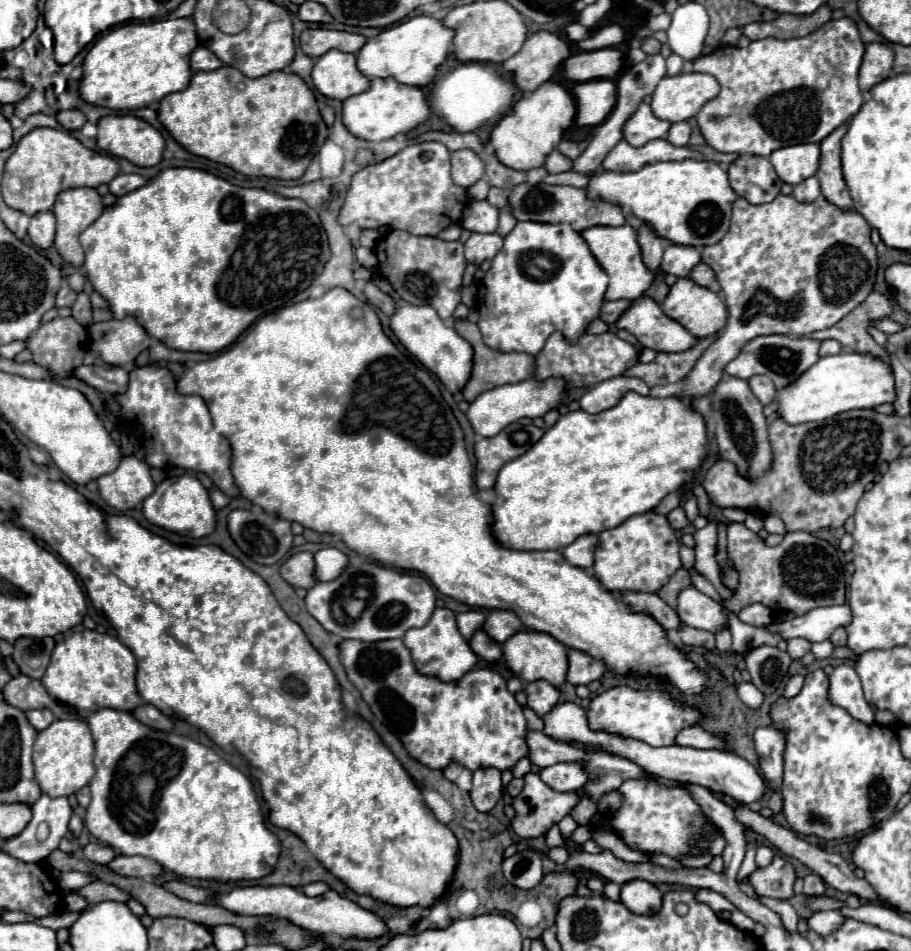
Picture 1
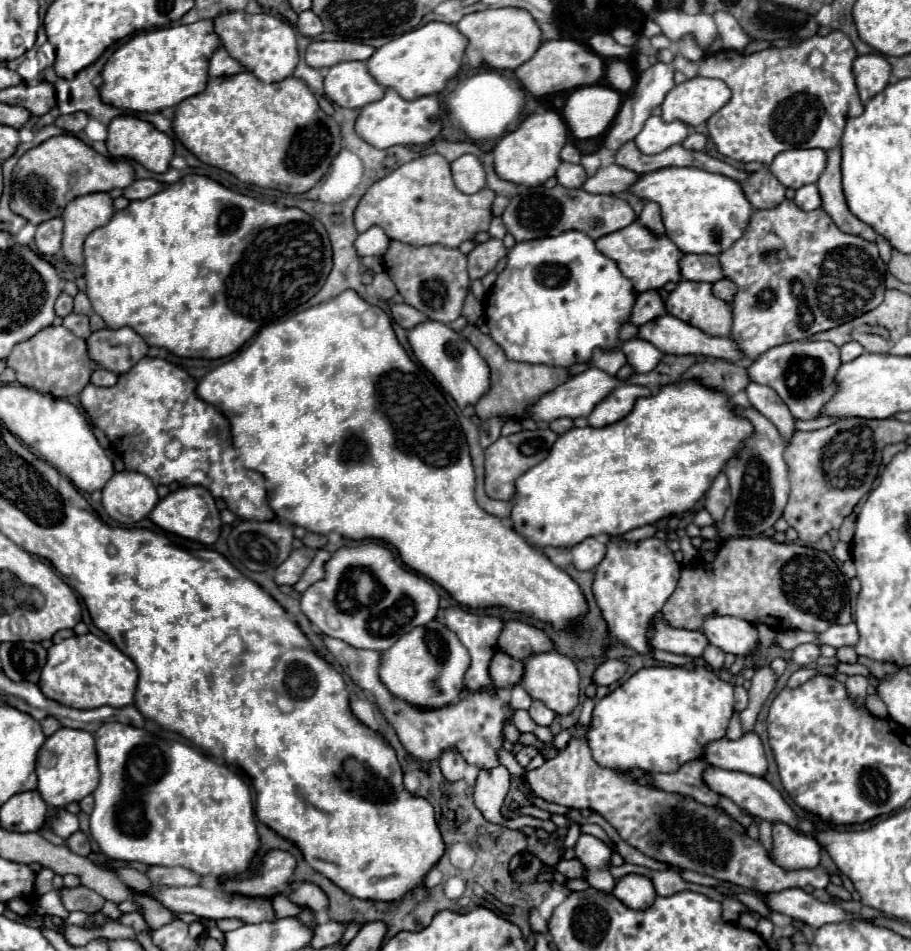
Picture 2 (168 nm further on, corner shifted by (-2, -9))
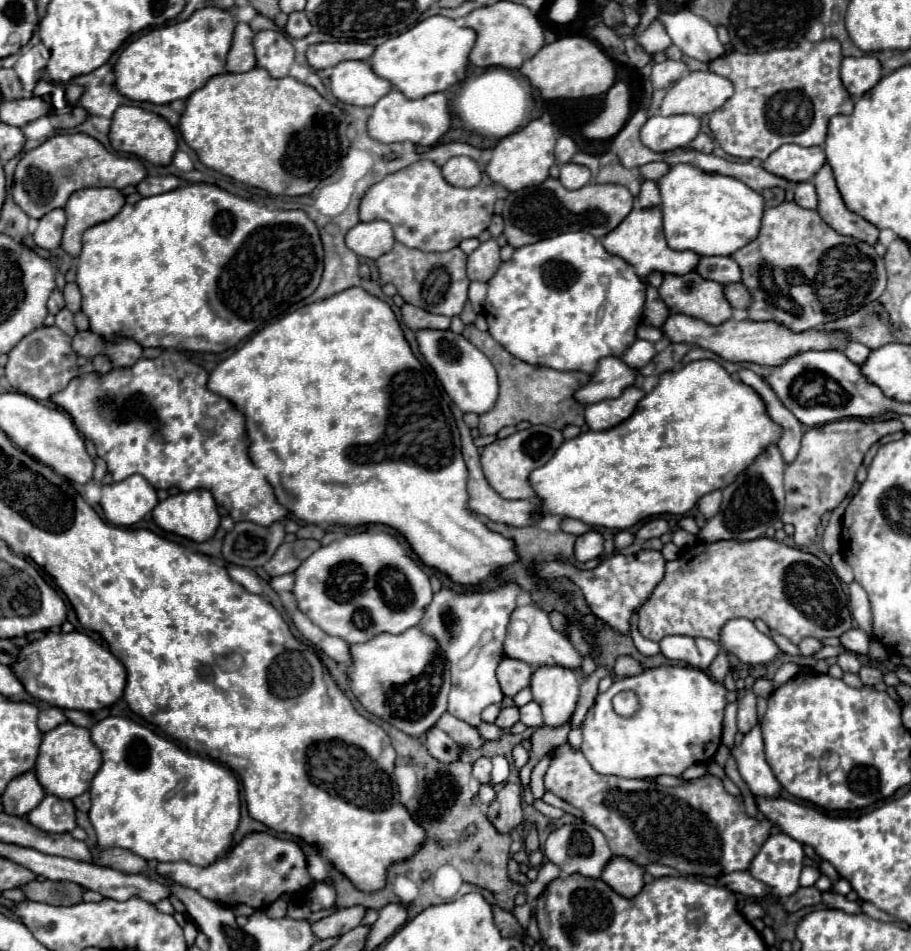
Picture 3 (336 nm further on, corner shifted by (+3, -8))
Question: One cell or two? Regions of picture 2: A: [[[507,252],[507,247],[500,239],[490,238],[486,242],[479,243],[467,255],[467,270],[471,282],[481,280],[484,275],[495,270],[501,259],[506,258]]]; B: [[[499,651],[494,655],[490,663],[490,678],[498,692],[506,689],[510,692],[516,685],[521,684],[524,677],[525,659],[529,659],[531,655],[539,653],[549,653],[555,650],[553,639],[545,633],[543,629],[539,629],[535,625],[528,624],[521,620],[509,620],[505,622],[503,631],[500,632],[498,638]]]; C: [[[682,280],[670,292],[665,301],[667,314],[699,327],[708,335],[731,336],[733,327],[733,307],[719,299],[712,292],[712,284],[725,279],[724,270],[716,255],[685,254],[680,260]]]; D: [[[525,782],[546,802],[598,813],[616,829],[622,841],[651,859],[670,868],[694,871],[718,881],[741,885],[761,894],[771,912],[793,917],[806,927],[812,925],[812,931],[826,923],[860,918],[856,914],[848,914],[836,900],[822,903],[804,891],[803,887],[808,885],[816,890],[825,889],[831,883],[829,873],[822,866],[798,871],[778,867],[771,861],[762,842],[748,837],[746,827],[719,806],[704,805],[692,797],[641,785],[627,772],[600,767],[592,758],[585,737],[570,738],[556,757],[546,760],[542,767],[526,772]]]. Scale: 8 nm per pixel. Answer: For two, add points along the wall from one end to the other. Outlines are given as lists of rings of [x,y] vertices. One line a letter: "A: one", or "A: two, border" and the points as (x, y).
A: one
B: two, border (499, 650), (503, 650), (524, 662)
C: two, border (682, 279), (704, 281), (711, 284)
D: two, border (802, 889), (790, 887), (778, 891), (760, 893)

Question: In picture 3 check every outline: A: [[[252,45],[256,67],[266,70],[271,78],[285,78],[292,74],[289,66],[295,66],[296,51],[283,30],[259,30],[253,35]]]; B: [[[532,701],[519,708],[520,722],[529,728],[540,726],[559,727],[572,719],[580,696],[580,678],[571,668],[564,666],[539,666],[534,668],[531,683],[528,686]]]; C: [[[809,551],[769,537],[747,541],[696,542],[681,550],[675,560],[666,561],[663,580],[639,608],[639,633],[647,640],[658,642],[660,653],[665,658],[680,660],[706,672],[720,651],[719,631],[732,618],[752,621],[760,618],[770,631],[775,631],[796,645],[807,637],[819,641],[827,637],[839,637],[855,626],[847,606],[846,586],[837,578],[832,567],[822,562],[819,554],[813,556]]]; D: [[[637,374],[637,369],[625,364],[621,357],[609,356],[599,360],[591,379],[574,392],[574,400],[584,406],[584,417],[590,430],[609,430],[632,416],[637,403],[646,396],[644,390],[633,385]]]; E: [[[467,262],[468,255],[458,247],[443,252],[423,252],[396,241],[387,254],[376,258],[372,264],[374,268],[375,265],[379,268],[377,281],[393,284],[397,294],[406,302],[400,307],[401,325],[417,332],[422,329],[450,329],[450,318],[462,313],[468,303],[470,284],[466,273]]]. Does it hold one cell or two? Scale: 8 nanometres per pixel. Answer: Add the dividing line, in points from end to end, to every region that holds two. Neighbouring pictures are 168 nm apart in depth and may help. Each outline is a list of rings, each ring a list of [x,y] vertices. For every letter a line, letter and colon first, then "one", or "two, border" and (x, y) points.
A: one
B: two, border (532, 701), (540, 707), (544, 724)
C: two, border (659, 642), (664, 636), (669, 634), (690, 635), (692, 637), (701, 636), (717, 642)
D: two, border (632, 385), (629, 385), (617, 397), (602, 399), (589, 403), (584, 407)
E: two, border (406, 303), (422, 307), (433, 313), (445, 315), (449, 319)

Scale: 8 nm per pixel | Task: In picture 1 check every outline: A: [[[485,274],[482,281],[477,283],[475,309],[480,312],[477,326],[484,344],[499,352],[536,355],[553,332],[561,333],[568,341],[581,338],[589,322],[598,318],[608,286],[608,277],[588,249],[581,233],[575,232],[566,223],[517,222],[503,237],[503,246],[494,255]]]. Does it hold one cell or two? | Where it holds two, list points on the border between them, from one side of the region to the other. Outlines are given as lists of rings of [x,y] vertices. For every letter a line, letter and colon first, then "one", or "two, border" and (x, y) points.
A: one

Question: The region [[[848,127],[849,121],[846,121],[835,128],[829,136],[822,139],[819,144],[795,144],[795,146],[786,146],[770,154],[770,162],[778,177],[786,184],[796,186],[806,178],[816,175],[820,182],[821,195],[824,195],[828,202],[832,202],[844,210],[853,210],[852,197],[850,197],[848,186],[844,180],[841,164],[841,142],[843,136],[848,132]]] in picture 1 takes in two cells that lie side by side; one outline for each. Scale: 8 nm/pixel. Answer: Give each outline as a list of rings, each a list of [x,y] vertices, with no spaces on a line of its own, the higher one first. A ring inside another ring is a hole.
[[[849,121],[838,126],[819,142],[821,156],[816,178],[820,182],[821,195],[844,210],[853,210],[853,201],[844,180],[841,164],[841,142],[848,132]]]
[[[795,144],[770,154],[769,159],[778,177],[786,184],[796,186],[816,174],[820,164],[819,144]]]

